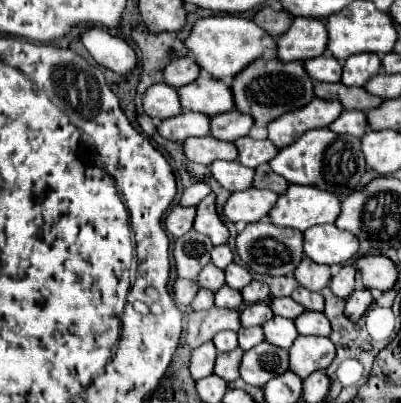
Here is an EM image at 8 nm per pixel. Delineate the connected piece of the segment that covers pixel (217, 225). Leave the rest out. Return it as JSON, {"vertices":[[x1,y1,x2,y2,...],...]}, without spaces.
{"vertices":[[208,194,198,206,196,206,196,218,194,218,194,226,192,226,196,232,200,234,206,234,214,246,220,246,220,244,226,244,230,234,228,234,228,228,222,224,220,216,216,214,216,208,214,208,214,194]]}

